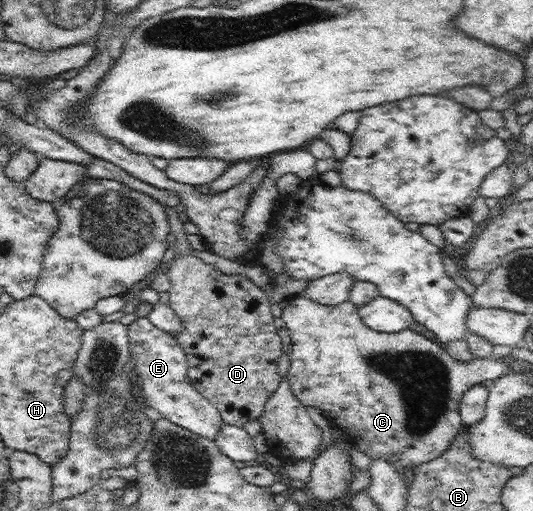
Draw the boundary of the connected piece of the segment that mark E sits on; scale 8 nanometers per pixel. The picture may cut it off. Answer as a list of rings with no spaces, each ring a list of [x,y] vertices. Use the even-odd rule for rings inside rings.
[[[139,317],[128,325],[130,353],[133,354],[135,367],[134,379],[141,384],[141,400],[160,413],[160,417],[192,431],[194,434],[215,440],[224,424],[217,408],[196,387],[188,377],[188,359],[179,342],[166,331],[153,325],[151,320]]]

